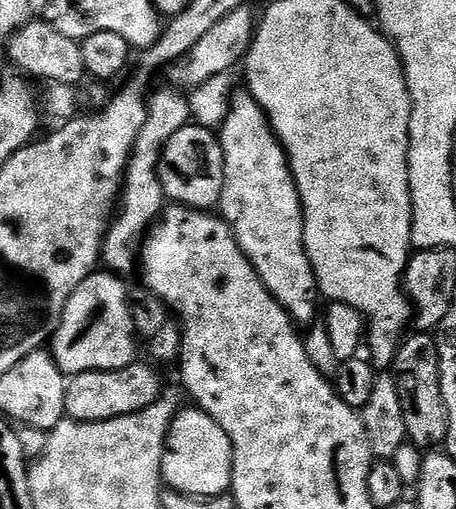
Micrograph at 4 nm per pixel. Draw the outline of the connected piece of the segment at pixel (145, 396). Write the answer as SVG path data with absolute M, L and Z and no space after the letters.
M136 360L120 370L92 370L73 375L66 385L65 410L71 421L103 422L124 415L138 414L163 397L162 380L153 365Z

